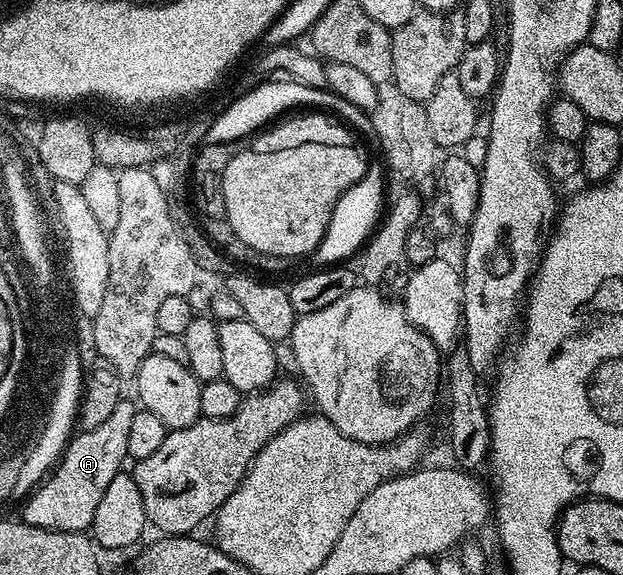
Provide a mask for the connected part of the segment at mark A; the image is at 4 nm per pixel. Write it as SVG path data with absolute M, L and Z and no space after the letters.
M122 400L118 408L114 408L114 413L103 424L98 424L98 428L80 430L67 443L55 469L28 494L22 521L47 530L84 532L91 527L102 492L110 488L110 480L121 473L123 466L120 465L128 458L126 443L130 440L130 423L138 409L137 403L132 402Z

